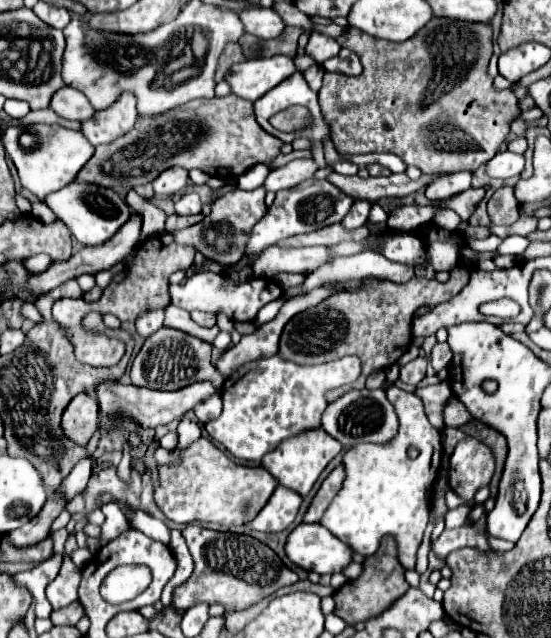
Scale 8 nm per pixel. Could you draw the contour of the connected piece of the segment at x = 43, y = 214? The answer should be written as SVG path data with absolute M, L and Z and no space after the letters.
M36 203L36 205L32 207L32 215L34 215L38 221L42 221L42 223L54 223L54 221L56 221L56 215L54 215L44 203Z

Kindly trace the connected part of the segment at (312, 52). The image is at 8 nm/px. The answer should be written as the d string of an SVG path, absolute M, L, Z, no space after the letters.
M310 33L310 41L306 45L306 55L310 55L318 65L322 65L322 61L336 57L340 51L340 45L332 39L332 37L324 37L320 33Z

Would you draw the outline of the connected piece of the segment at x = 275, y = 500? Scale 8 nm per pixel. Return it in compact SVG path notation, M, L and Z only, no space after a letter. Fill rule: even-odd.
M278 485L266 507L249 522L249 525L252 529L261 532L282 531L294 521L300 509L300 503L302 503L302 497L296 491L286 489L284 485ZM278 493L284 493L284 495L278 495Z

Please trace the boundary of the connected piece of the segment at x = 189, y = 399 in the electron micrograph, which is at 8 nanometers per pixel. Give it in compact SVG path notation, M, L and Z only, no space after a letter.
M114 381L114 383L98 383L96 399L100 405L100 413L124 411L124 413L128 413L128 419L136 421L142 429L150 429L150 427L168 425L170 421L180 419L186 411L194 409L202 399L206 399L214 393L216 393L216 389L212 383L192 383L192 385L178 389L178 391L154 391L154 389L122 385L122 383Z

